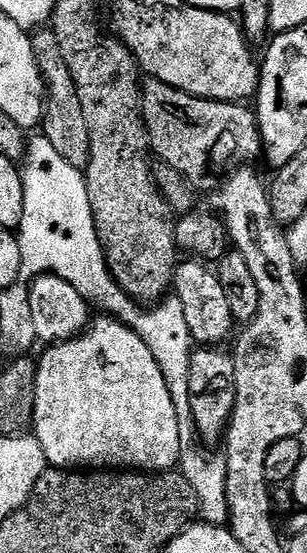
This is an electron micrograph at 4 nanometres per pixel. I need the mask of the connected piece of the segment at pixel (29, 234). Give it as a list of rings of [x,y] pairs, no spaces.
[[[35,134],[28,139],[27,155],[22,161],[21,171],[23,173],[23,217],[17,229],[19,245],[21,246],[21,262],[23,263],[20,277],[24,281],[30,282],[36,276],[50,274],[69,282],[69,286],[73,286],[73,289],[77,290],[78,294],[81,294],[81,298],[95,306],[96,304],[104,304],[107,307],[104,309],[110,315],[129,325],[139,335],[141,342],[145,342],[145,346],[149,346],[149,351],[153,353],[153,358],[157,358],[157,366],[161,366],[161,374],[165,374],[165,386],[169,386],[169,394],[173,398],[173,406],[177,410],[179,437],[183,447],[181,471],[185,478],[189,478],[189,482],[195,488],[197,502],[199,503],[199,516],[206,523],[224,525],[228,516],[228,498],[225,494],[227,466],[222,455],[206,456],[202,452],[204,449],[197,443],[193,410],[189,406],[189,374],[187,373],[189,359],[189,347],[187,348],[187,344],[189,345],[189,337],[182,312],[178,310],[167,312],[166,303],[163,302],[147,307],[137,300],[124,296],[118,290],[107,292],[110,288],[113,288],[113,284],[106,263],[97,259],[99,239],[93,222],[93,210],[89,206],[86,175],[80,169],[74,168],[65,158],[61,158],[61,154],[57,154],[57,150],[53,150],[53,146],[49,143],[49,138],[45,138],[41,134]]]

